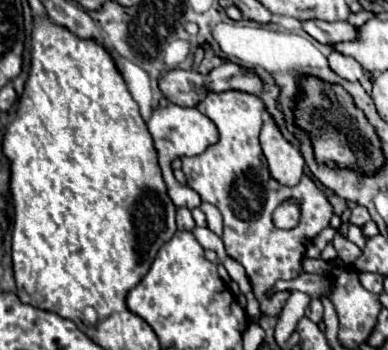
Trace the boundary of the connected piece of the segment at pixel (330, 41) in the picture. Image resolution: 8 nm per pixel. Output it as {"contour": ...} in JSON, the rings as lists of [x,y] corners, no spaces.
{"contour":[[[311,19],[311,21],[301,21],[301,27],[315,41],[325,43],[325,45],[335,45],[339,41],[351,41],[351,39],[355,39],[355,27],[351,27],[347,21],[329,23],[329,21]]]}

